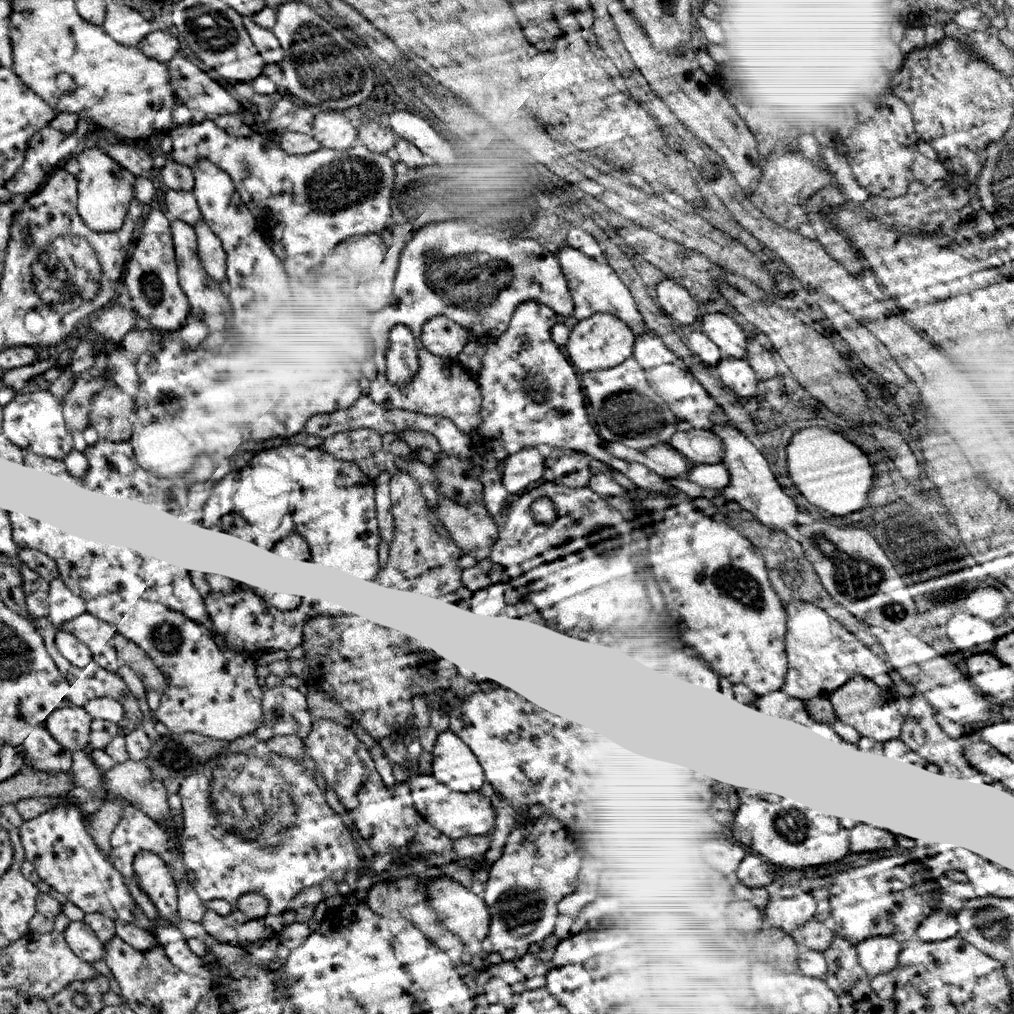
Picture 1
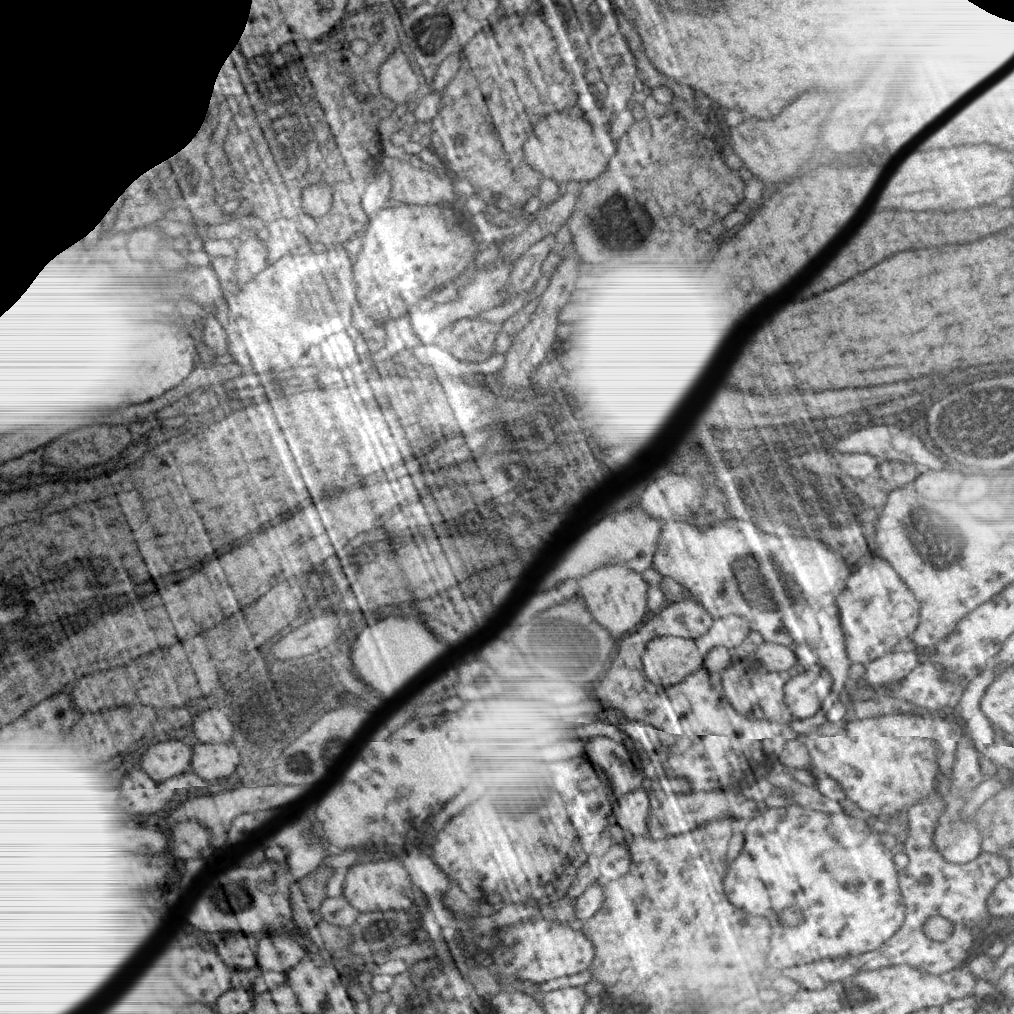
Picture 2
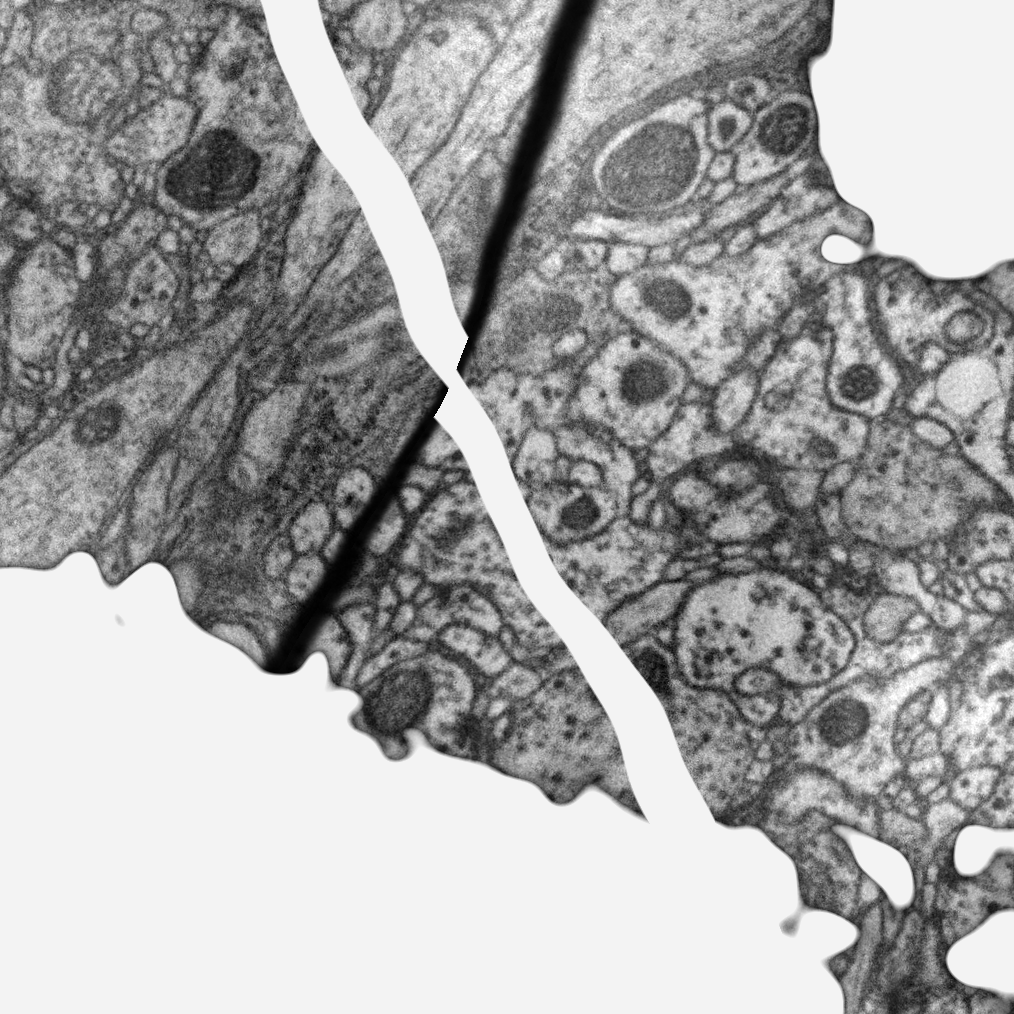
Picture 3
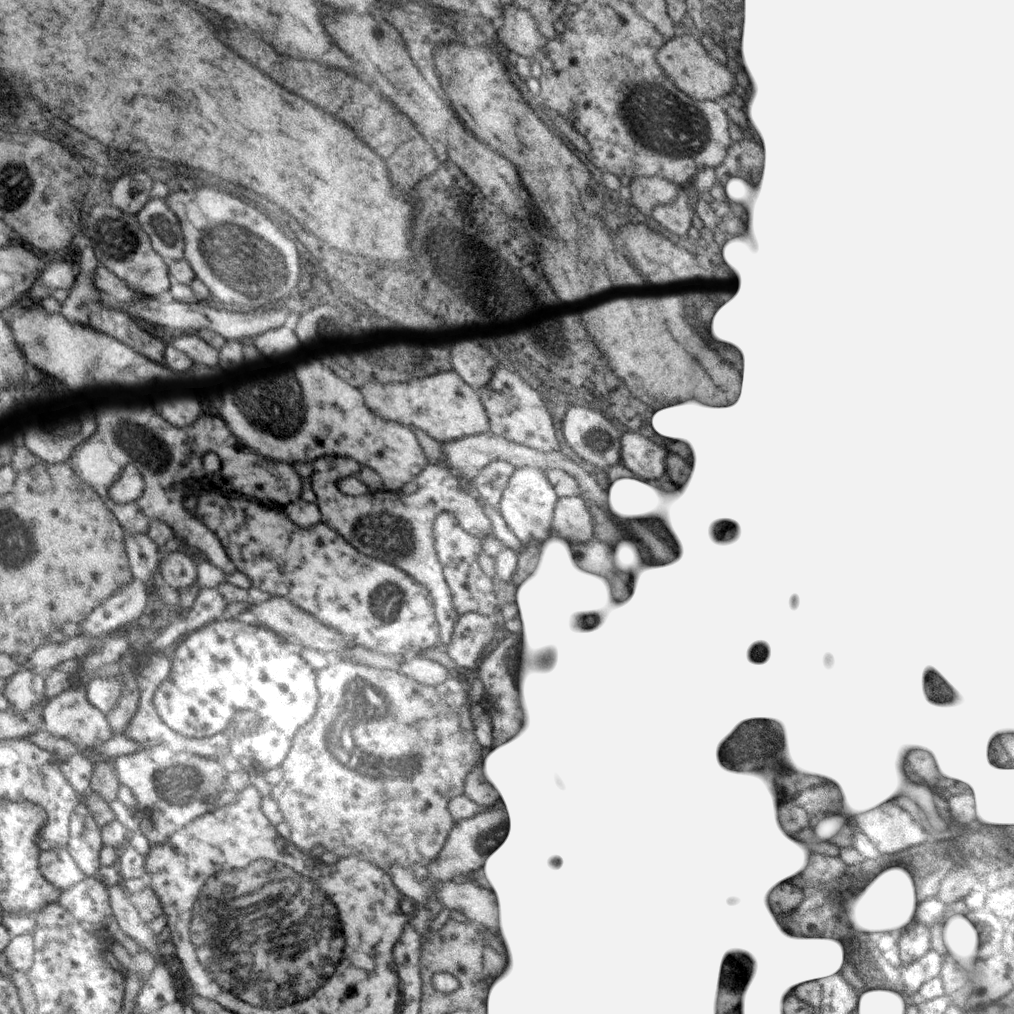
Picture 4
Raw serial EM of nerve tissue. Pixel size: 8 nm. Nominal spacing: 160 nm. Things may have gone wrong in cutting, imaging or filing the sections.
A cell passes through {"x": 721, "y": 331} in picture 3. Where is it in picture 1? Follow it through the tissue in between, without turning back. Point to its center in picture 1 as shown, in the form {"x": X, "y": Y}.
{"x": 310, "y": 203}

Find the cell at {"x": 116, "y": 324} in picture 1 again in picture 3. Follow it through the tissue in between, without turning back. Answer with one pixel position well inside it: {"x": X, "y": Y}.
{"x": 971, "y": 397}

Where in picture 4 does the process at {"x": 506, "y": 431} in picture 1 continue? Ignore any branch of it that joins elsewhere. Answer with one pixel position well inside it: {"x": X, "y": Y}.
{"x": 374, "y": 604}

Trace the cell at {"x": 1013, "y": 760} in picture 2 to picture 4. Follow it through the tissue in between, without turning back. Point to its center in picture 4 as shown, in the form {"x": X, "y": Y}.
{"x": 130, "y": 430}

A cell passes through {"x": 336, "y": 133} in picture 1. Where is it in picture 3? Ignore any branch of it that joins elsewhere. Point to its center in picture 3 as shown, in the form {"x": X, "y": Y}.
{"x": 620, "y": 259}

